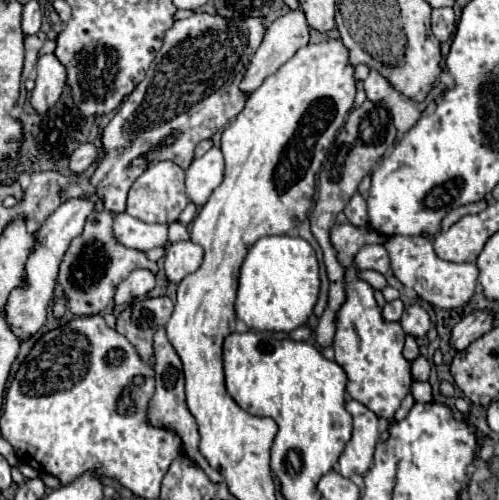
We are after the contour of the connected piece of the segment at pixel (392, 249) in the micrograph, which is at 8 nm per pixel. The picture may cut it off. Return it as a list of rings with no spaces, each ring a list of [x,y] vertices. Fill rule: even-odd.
[[[401,234],[389,236],[385,248],[391,256],[391,268],[397,280],[403,286],[413,288],[419,294],[419,298],[423,298],[425,302],[451,310],[467,304],[469,298],[475,294],[475,286],[479,278],[477,264],[473,262],[455,264],[437,258],[437,254],[433,252],[433,244],[427,236],[401,236]]]

